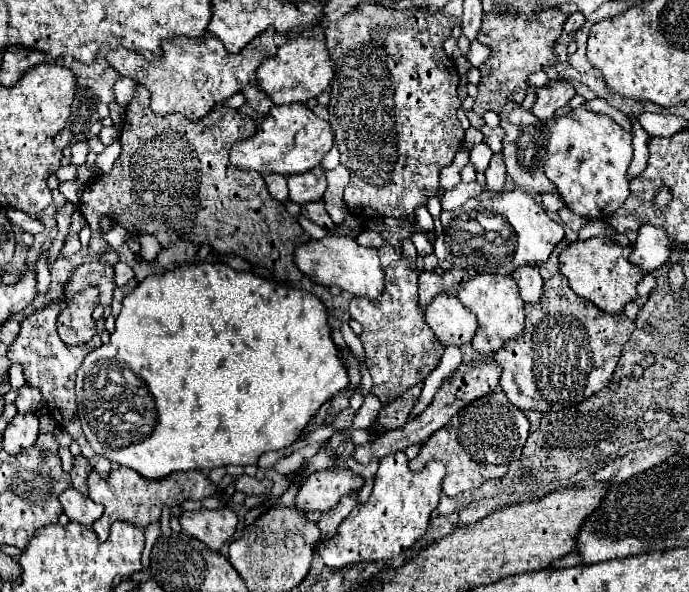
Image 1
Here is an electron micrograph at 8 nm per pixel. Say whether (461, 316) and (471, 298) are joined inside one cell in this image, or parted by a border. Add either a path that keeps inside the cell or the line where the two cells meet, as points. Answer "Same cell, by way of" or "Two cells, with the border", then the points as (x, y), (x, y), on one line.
Two cells, with the border (457, 296), (460, 302), (475, 314), (478, 321), (478, 331), (474, 334), (471, 342)

